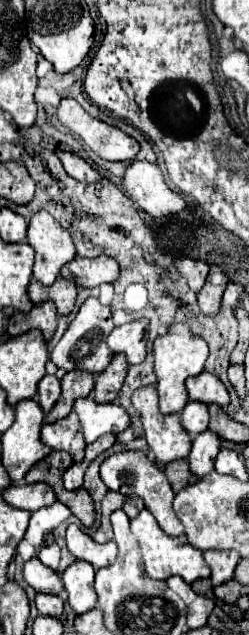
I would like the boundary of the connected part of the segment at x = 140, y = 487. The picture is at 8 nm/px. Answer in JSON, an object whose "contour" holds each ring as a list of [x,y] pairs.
{"contour":[[[130,450],[130,452],[120,452],[120,454],[112,454],[108,456],[102,466],[100,466],[100,476],[102,482],[120,494],[126,496],[140,496],[146,504],[146,508],[154,514],[154,518],[158,520],[160,528],[170,534],[170,536],[180,536],[184,534],[184,526],[182,522],[176,518],[176,512],[172,510],[172,500],[174,500],[174,492],[172,486],[164,474],[164,470],[160,470],[154,462],[148,460],[148,456],[140,450]]]}

